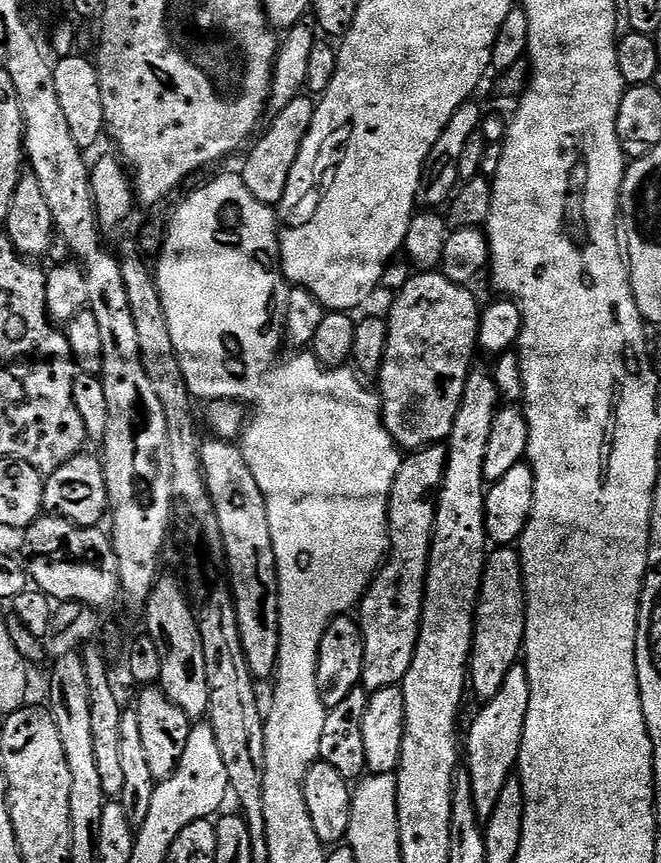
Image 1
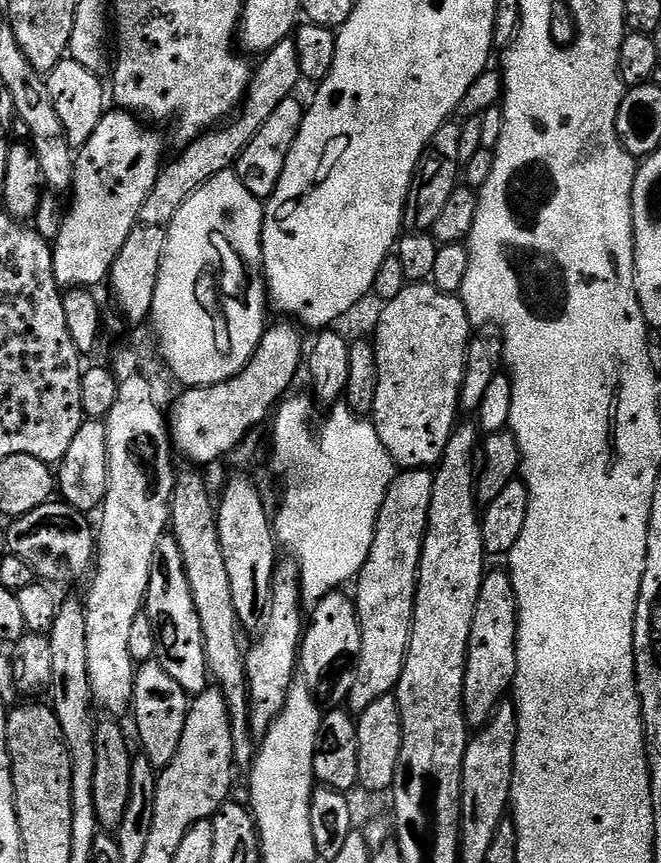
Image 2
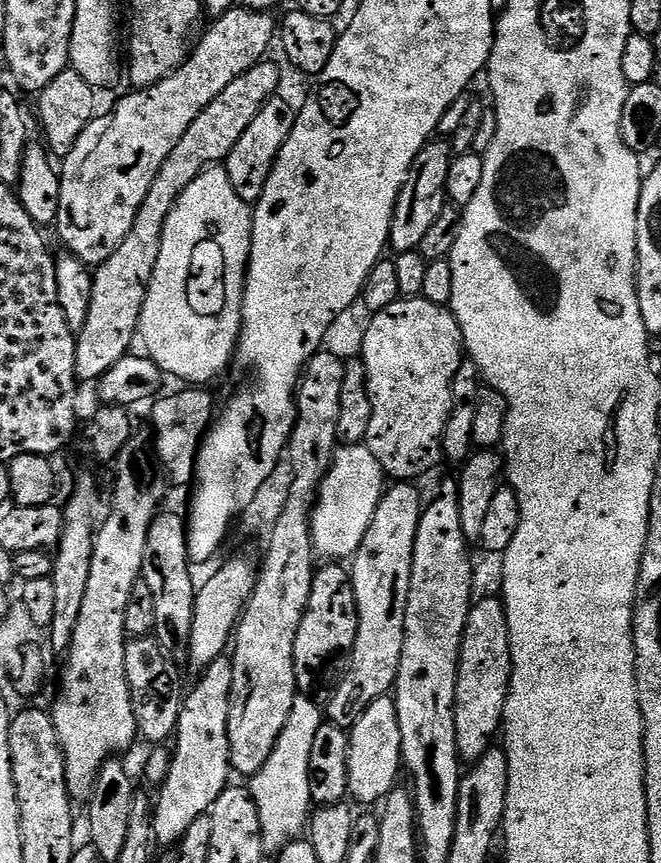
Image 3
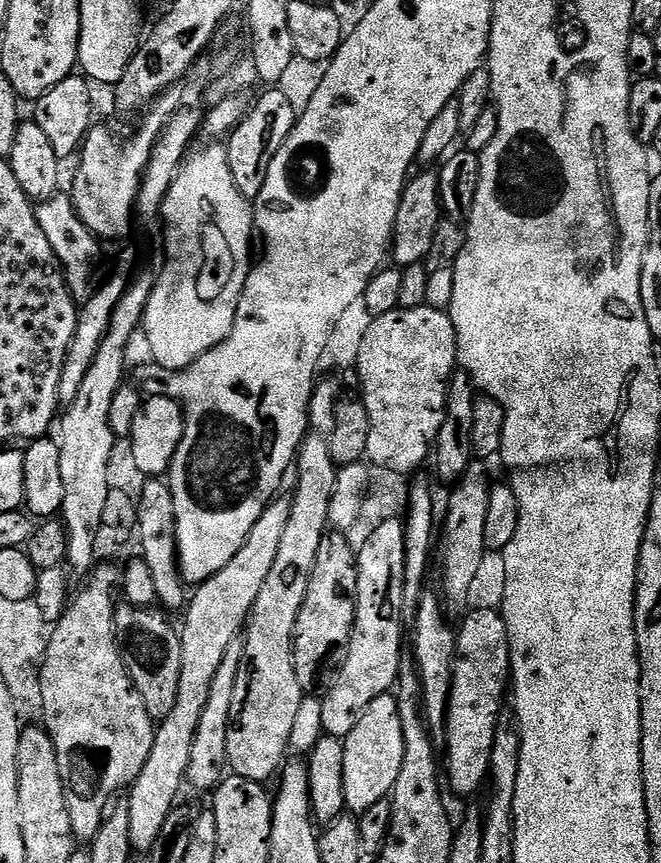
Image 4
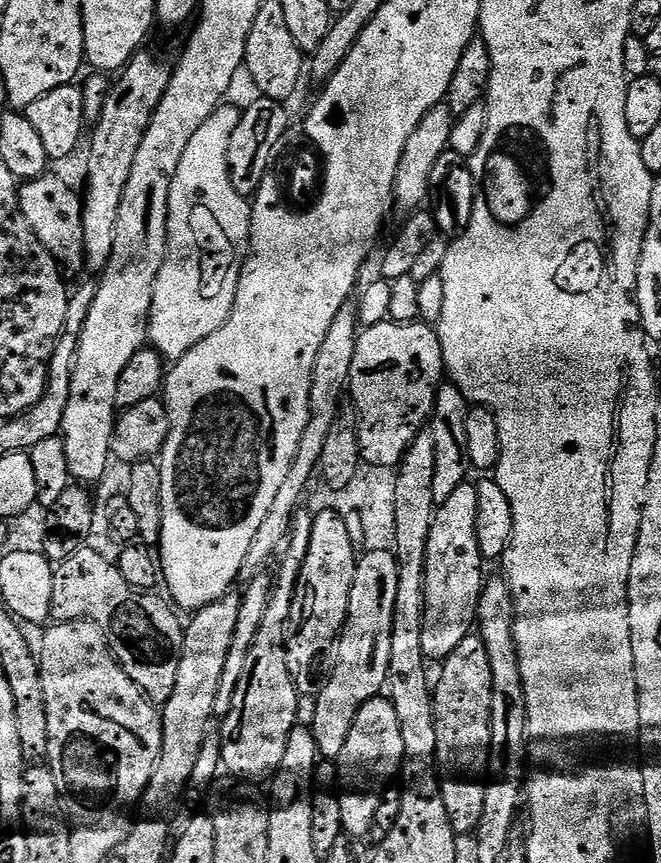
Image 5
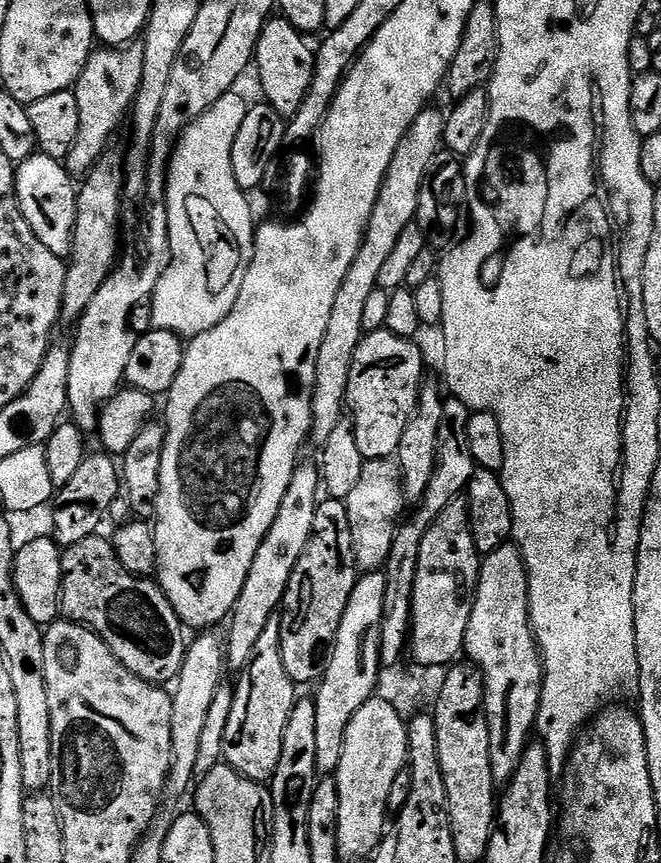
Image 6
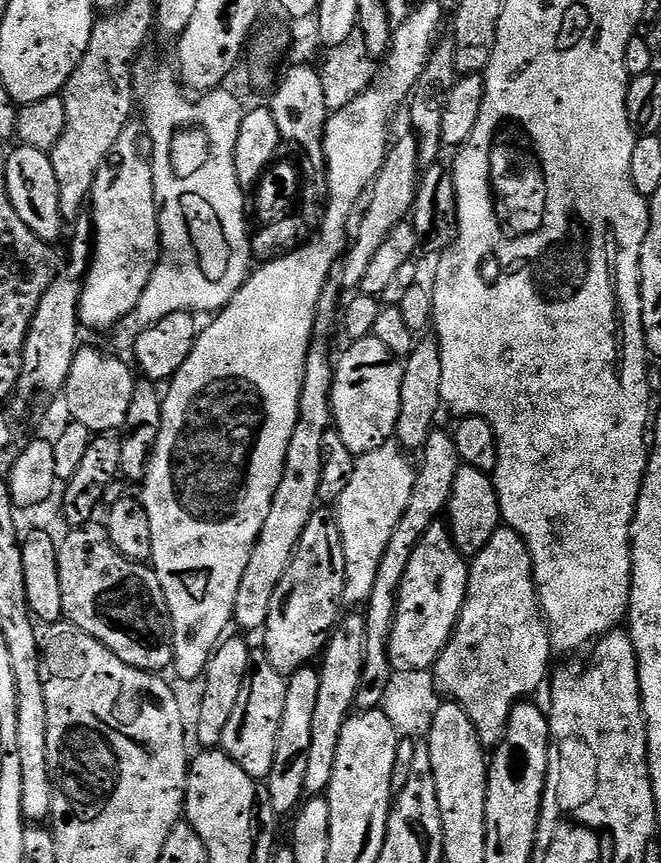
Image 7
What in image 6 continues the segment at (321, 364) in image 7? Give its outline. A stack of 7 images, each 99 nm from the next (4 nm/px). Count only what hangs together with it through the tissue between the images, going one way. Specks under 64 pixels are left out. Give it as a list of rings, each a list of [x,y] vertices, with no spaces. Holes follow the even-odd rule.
[[[300,462],[296,465],[294,474],[290,478],[290,486],[286,486],[286,494],[282,498],[282,506],[278,506],[278,514],[274,518],[270,530],[264,535],[263,542],[261,542],[258,546],[258,550],[254,554],[254,562],[250,566],[250,574],[242,586],[242,594],[238,594],[238,602],[232,607],[230,623],[227,625],[227,627],[229,626],[228,640],[226,636],[226,644],[229,649],[232,647],[249,648],[249,650],[252,650],[265,639],[264,631],[267,630],[268,623],[270,623],[271,620],[273,623],[278,609],[284,603],[284,595],[288,589],[290,574],[294,570],[294,566],[298,562],[302,550],[306,550],[306,542],[310,538],[310,530],[314,526],[316,506],[322,499],[322,493],[320,491],[319,467],[317,467],[315,463],[304,463],[305,462]]]

